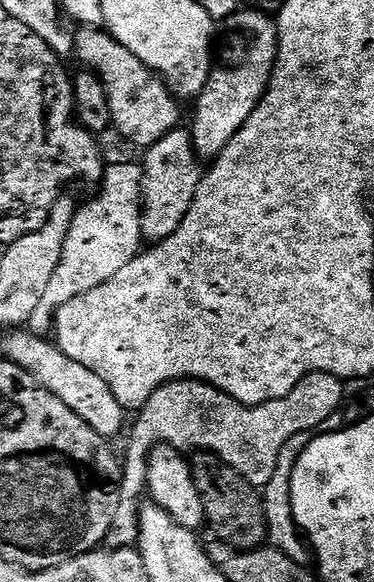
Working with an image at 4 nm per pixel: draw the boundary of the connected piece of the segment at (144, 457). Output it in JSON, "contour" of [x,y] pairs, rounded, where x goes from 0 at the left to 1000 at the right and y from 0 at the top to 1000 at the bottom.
{"contour":[[[829,641],[807,648],[807,655],[765,675],[765,682],[711,689],[687,699],[652,699],[626,689],[626,682],[524,651],[468,651],[425,665],[361,715],[366,720],[353,734],[353,756],[342,761],[342,784],[326,789],[321,859],[289,912],[286,938],[348,940],[374,921],[372,881],[396,833],[396,780],[409,768],[436,765],[468,768],[484,778],[527,775],[572,780],[671,837],[701,840],[733,820],[743,785],[754,771],[783,759],[778,754],[842,742],[856,737],[842,734],[861,732],[896,706],[901,711],[912,704],[925,686],[920,665],[922,653],[882,641]]]}

